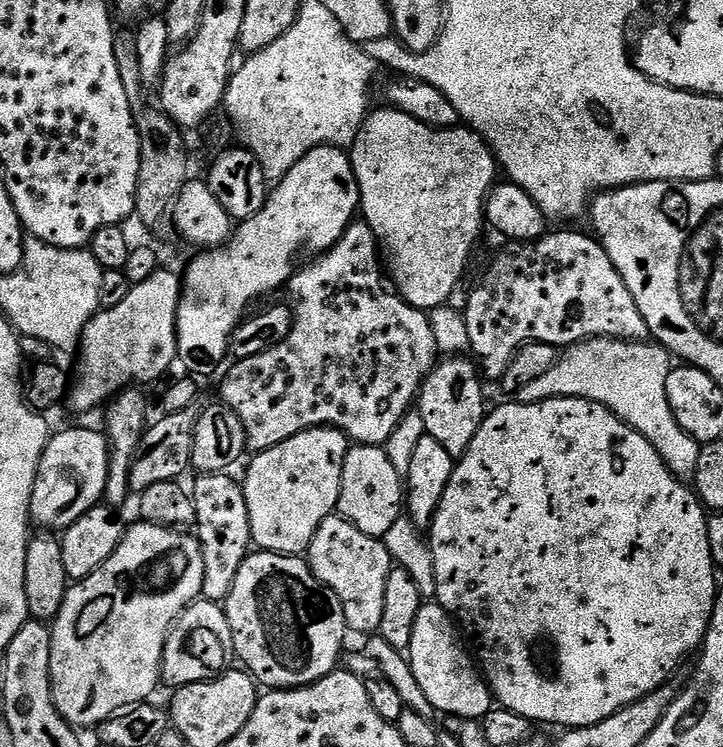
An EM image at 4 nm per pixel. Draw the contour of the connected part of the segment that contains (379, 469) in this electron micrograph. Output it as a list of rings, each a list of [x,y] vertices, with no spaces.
[[[356,444],[349,447],[342,466],[339,515],[349,520],[362,534],[382,538],[406,512],[406,484],[394,468],[383,447]]]

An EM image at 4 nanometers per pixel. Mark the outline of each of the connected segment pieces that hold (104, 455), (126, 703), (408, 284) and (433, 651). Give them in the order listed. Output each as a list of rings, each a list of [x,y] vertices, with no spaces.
[[[68,428],[49,439],[40,459],[30,502],[30,517],[40,530],[69,528],[82,514],[97,507],[104,499],[108,474],[109,439],[92,428]]]
[[[136,522],[133,528],[129,527],[124,533],[122,542],[110,558],[94,574],[90,574],[84,580],[77,580],[69,587],[66,598],[62,602],[62,610],[56,615],[52,630],[52,649],[50,650],[50,682],[52,683],[52,693],[54,694],[54,706],[58,706],[58,714],[67,724],[71,724],[77,730],[83,728],[95,729],[97,726],[109,720],[129,708],[135,708],[137,704],[145,703],[148,696],[155,690],[156,684],[161,683],[160,663],[162,654],[166,646],[166,638],[172,630],[172,625],[179,620],[180,615],[202,596],[202,582],[204,581],[204,559],[200,549],[200,541],[195,535],[178,528],[163,528],[160,524],[150,524],[147,522]]]
[[[383,107],[369,111],[350,147],[352,169],[360,187],[360,212],[380,245],[387,275],[391,283],[396,283],[395,291],[415,308],[431,310],[452,300],[476,248],[476,239],[486,228],[485,207],[498,180],[496,155],[467,126],[432,128],[398,108]]]
[[[439,602],[421,603],[418,618],[414,621],[414,638],[406,655],[414,670],[414,678],[418,678],[418,686],[422,686],[437,713],[460,716],[461,721],[483,721],[484,716],[494,708],[492,689],[488,687],[473,657],[471,660],[467,650],[460,645],[460,636],[455,627],[453,617]]]

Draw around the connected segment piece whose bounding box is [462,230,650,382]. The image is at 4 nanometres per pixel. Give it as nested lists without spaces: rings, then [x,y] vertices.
[[[552,230],[538,240],[512,242],[507,246],[493,258],[488,273],[469,294],[468,305],[462,308],[469,330],[469,349],[485,381],[503,381],[506,366],[510,366],[514,354],[524,344],[571,346],[584,340],[597,340],[599,336],[629,342],[649,339],[646,318],[642,318],[634,294],[622,282],[622,274],[618,274],[614,262],[610,262],[610,254],[606,254],[595,235]]]

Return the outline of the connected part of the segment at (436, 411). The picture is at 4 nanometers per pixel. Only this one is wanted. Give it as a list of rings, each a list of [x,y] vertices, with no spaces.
[[[460,354],[441,359],[424,377],[424,383],[420,385],[418,393],[418,411],[425,423],[427,435],[442,442],[442,446],[446,446],[446,450],[454,458],[466,454],[486,415],[485,385],[482,383],[481,373],[471,359],[463,359],[466,358]]]

